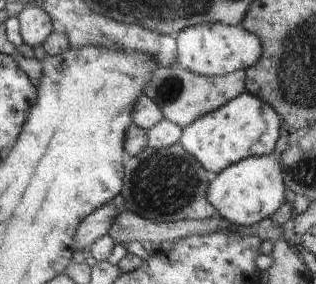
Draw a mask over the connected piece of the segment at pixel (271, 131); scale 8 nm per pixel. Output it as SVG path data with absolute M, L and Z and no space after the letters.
M248 91L228 105L200 117L184 130L182 143L202 165L217 174L250 157L272 156L282 131L282 117L270 102Z

